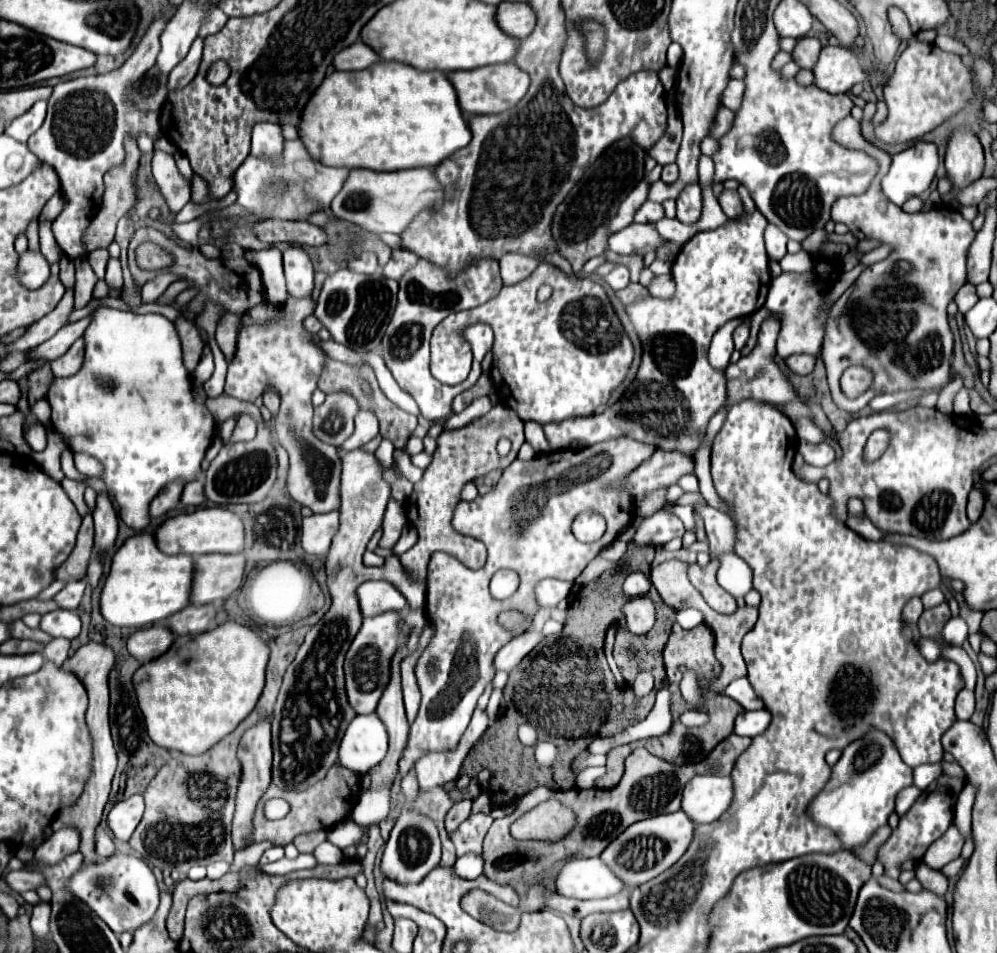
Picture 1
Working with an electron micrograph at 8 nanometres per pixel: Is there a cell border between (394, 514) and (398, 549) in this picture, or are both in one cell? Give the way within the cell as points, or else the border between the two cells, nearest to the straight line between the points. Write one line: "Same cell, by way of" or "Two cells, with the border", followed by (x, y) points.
Two cells, with the border (391, 550), (393, 548), (393, 545), (397, 543), (397, 541), (399, 540), (403, 527), (406, 525), (406, 522), (408, 522)

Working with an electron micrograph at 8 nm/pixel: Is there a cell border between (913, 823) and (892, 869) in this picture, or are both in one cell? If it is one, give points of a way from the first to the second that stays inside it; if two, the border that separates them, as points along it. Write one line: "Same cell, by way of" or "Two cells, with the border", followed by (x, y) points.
Same cell, by way of (901, 846)

